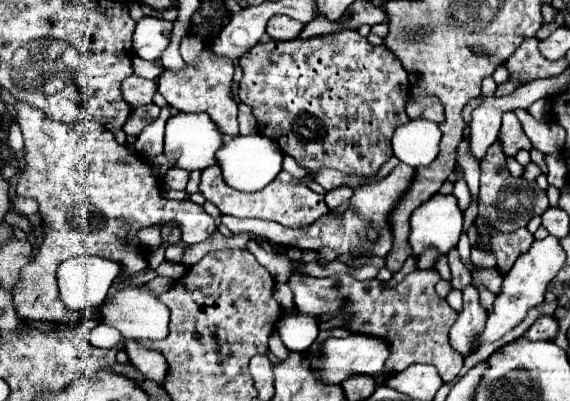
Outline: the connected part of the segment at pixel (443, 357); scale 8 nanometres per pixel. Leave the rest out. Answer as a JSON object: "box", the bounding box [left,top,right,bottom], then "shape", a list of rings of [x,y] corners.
{"box":[289,270,463,382],"shape":[[[415,270],[403,282],[389,288],[383,286],[379,280],[365,280],[359,282],[347,274],[337,274],[329,278],[313,278],[309,274],[293,272],[289,276],[289,288],[295,296],[295,306],[303,314],[331,314],[347,302],[345,312],[353,314],[349,328],[361,334],[373,334],[385,338],[391,344],[391,358],[383,374],[405,370],[413,362],[435,364],[443,382],[451,382],[457,378],[463,356],[449,344],[449,326],[455,322],[455,310],[445,302],[445,298],[437,296],[435,284],[441,280],[437,270]]]}

